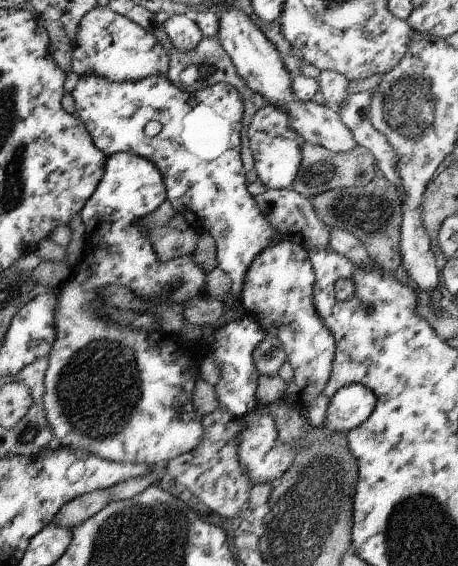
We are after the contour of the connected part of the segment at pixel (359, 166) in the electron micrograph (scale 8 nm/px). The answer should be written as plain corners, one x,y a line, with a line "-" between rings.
305,142
302,146
301,169
298,170
297,178
294,179
291,187
294,191
311,200
316,195
322,195
322,193
328,193
328,191
335,189
366,185
378,173
375,158
363,146
352,149
350,153
334,153
334,151
330,151
321,145

